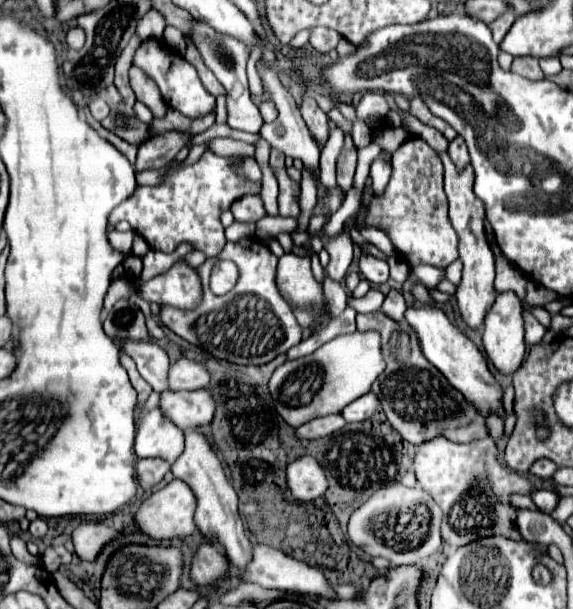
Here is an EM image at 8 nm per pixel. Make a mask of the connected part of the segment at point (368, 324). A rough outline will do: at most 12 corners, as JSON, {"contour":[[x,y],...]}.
{"contour":[[357,315],[379,329],[387,369],[371,391],[403,439],[455,443],[489,437],[485,417],[431,363],[395,363],[397,323]]}

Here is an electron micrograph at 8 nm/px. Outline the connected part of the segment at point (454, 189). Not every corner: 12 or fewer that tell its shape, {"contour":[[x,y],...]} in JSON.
{"contour":[[447,151],[449,217],[459,231],[461,319],[483,327],[495,303],[495,259],[485,239],[483,203],[471,165],[457,169]]}

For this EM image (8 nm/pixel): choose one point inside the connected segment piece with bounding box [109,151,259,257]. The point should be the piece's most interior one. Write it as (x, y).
(185, 207)

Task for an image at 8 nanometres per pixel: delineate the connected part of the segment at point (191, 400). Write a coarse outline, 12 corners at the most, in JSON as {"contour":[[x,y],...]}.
{"contour":[[207,389],[161,393],[159,409],[181,429],[209,425]]}

